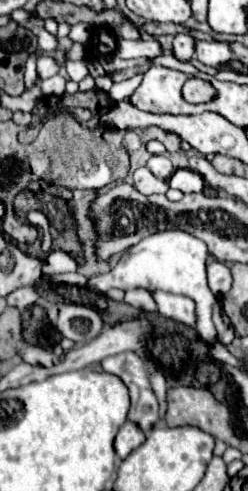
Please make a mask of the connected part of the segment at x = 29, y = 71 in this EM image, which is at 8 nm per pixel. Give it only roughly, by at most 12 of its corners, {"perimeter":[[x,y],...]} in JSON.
{"perimeter":[[34,51],[26,61],[26,89],[36,81],[36,61],[38,51]]}

